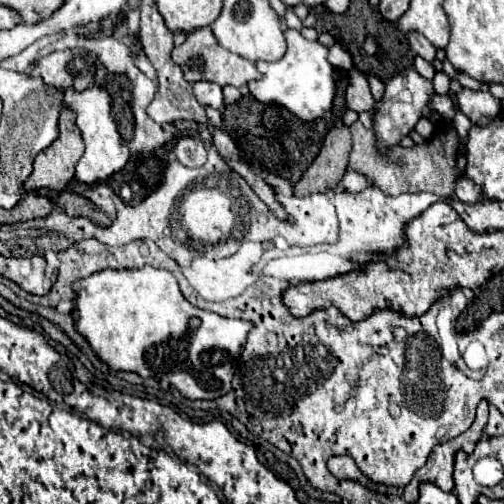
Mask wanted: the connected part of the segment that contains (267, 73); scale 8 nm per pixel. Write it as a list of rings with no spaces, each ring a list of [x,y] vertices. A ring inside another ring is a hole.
[[[285,29],[287,53],[283,59],[275,63],[257,63],[263,79],[251,81],[249,91],[261,103],[275,103],[279,107],[289,109],[299,119],[311,123],[325,115],[335,97],[335,81],[333,81],[333,65],[327,61],[327,47],[319,41],[307,41],[299,31]]]

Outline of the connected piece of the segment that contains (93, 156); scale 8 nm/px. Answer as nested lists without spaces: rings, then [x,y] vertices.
[[[91,87],[91,89],[81,91],[81,93],[67,91],[63,95],[63,105],[67,109],[75,111],[77,127],[79,127],[83,143],[85,143],[85,153],[83,153],[83,157],[79,159],[79,163],[75,167],[75,177],[79,181],[91,185],[95,181],[105,181],[113,173],[121,171],[125,167],[125,163],[129,161],[129,149],[121,141],[117,125],[111,119],[111,97],[107,95],[107,91],[97,89],[97,87]]]

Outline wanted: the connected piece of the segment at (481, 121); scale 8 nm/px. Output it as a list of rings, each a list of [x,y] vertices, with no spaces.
[[[461,89],[461,93],[457,95],[457,105],[463,113],[467,113],[471,123],[481,127],[493,121],[501,111],[499,99],[495,99],[491,93],[471,89]]]

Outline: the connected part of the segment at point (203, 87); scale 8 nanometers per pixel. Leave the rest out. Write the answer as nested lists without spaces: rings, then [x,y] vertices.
[[[199,81],[193,85],[193,93],[197,97],[197,101],[205,107],[213,107],[213,109],[223,109],[223,95],[221,95],[221,87],[215,83],[207,83],[207,81]]]

